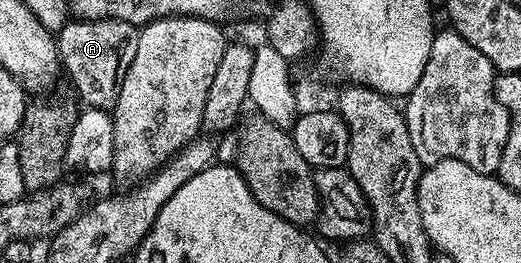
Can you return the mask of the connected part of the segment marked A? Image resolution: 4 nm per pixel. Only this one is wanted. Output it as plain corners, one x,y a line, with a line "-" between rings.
70,20
57,31
58,61
61,69
70,73
75,90
82,97
82,106
92,110
113,111
118,103
118,90
122,76
136,56
139,35
135,27
126,22
87,22

